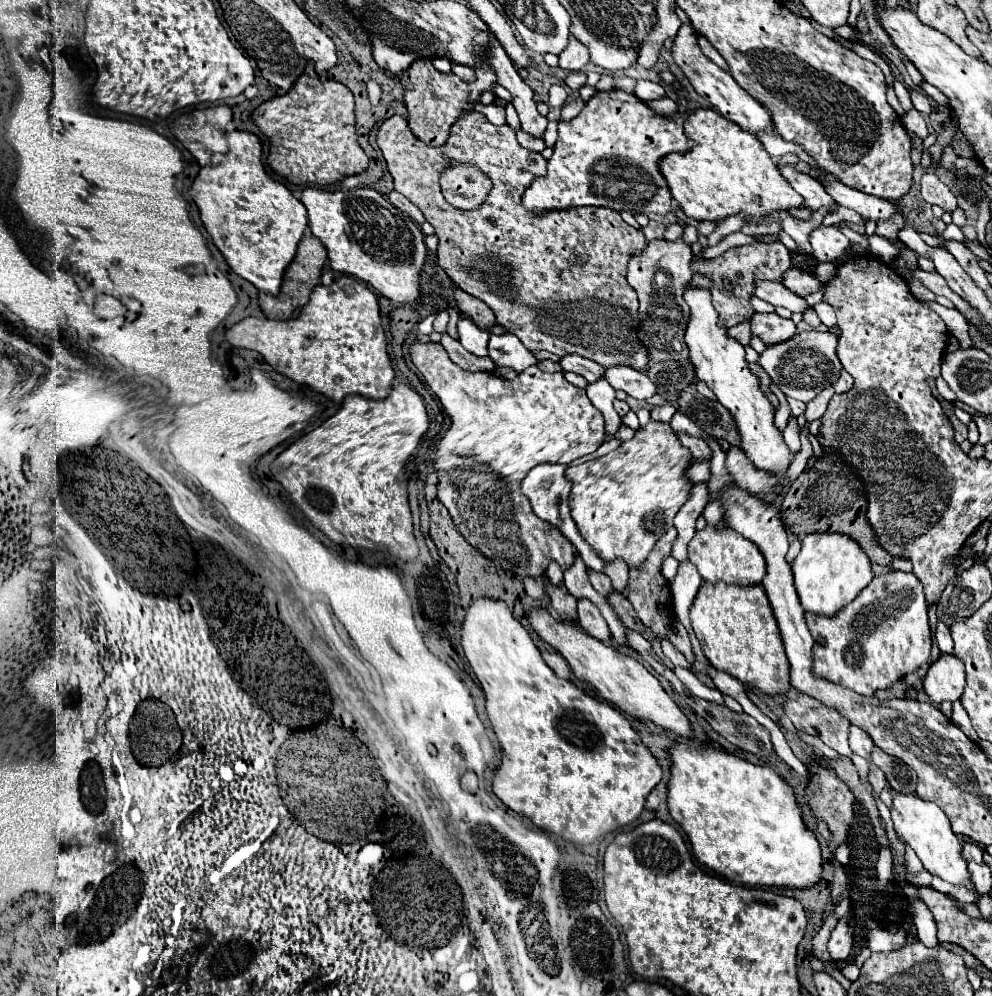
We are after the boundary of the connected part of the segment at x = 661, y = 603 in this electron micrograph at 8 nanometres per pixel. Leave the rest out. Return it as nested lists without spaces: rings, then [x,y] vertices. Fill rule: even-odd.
[[[671,527],[653,547],[653,551],[649,553],[649,557],[635,569],[629,571],[629,585],[623,591],[623,595],[631,601],[633,609],[637,611],[637,617],[643,621],[643,625],[647,625],[649,629],[653,629],[653,633],[657,637],[667,639],[667,627],[673,623],[675,619],[675,611],[673,611],[673,601],[671,601],[671,591],[669,591],[669,581],[661,575],[661,565],[665,561],[665,557],[669,555],[669,549],[673,545],[677,537],[675,527]]]

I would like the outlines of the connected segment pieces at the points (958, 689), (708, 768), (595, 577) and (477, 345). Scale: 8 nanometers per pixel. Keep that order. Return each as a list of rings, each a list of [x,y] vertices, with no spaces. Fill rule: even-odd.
[[[941,655],[927,671],[923,679],[925,691],[933,703],[957,701],[965,689],[965,667],[955,655]]]
[[[675,743],[669,749],[671,755],[671,779],[667,785],[667,803],[671,817],[687,833],[693,855],[711,867],[721,877],[751,887],[787,887],[787,889],[811,889],[821,881],[823,857],[821,847],[813,831],[803,821],[793,789],[769,767],[753,765],[731,753],[715,749],[713,745],[701,749],[689,749]]]
[[[589,573],[589,581],[591,581],[591,585],[593,585],[603,597],[607,597],[607,595],[613,591],[611,579],[609,579],[605,573]]]
[[[469,317],[459,319],[459,343],[473,355],[477,357],[485,357],[487,355],[487,341],[489,341],[489,333],[479,329]]]

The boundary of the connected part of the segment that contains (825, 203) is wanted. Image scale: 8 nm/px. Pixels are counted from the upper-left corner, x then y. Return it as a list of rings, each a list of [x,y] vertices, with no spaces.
[[[779,165],[779,173],[805,199],[805,207],[809,207],[813,211],[817,211],[819,207],[835,207],[837,209],[837,203],[829,197],[829,193],[825,191],[825,187],[817,179],[813,179],[813,177],[805,175],[789,165]]]

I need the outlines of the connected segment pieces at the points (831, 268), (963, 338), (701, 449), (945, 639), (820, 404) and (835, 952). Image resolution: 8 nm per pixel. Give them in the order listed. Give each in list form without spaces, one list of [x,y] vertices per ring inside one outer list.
[[[819,263],[817,265],[817,269],[815,269],[815,276],[821,283],[825,283],[825,281],[828,281],[835,273],[837,269],[836,264],[834,263]]]
[[[925,303],[925,305],[931,307],[935,313],[939,313],[943,317],[949,333],[959,341],[959,349],[973,347],[973,341],[969,337],[969,323],[957,309],[947,309],[947,307],[939,305],[939,303]]]
[[[681,433],[681,435],[679,435],[679,441],[691,451],[691,455],[693,455],[693,459],[695,459],[697,463],[711,459],[711,449],[709,449],[709,445],[707,445],[703,439],[699,439],[699,437],[689,437],[689,435]]]
[[[937,623],[937,631],[935,631],[935,639],[937,639],[937,645],[941,649],[941,653],[953,653],[953,639],[951,639],[951,633],[949,633],[949,627],[945,623]]]
[[[829,387],[829,389],[821,391],[813,401],[809,401],[809,403],[807,403],[807,409],[805,409],[805,421],[811,423],[811,421],[823,417],[823,413],[825,413],[825,409],[827,409],[827,403],[829,403],[829,399],[831,399],[833,395],[835,395],[835,391]]]
[[[841,917],[829,939],[829,955],[833,961],[845,961],[853,947],[853,927],[849,927],[849,917]]]

